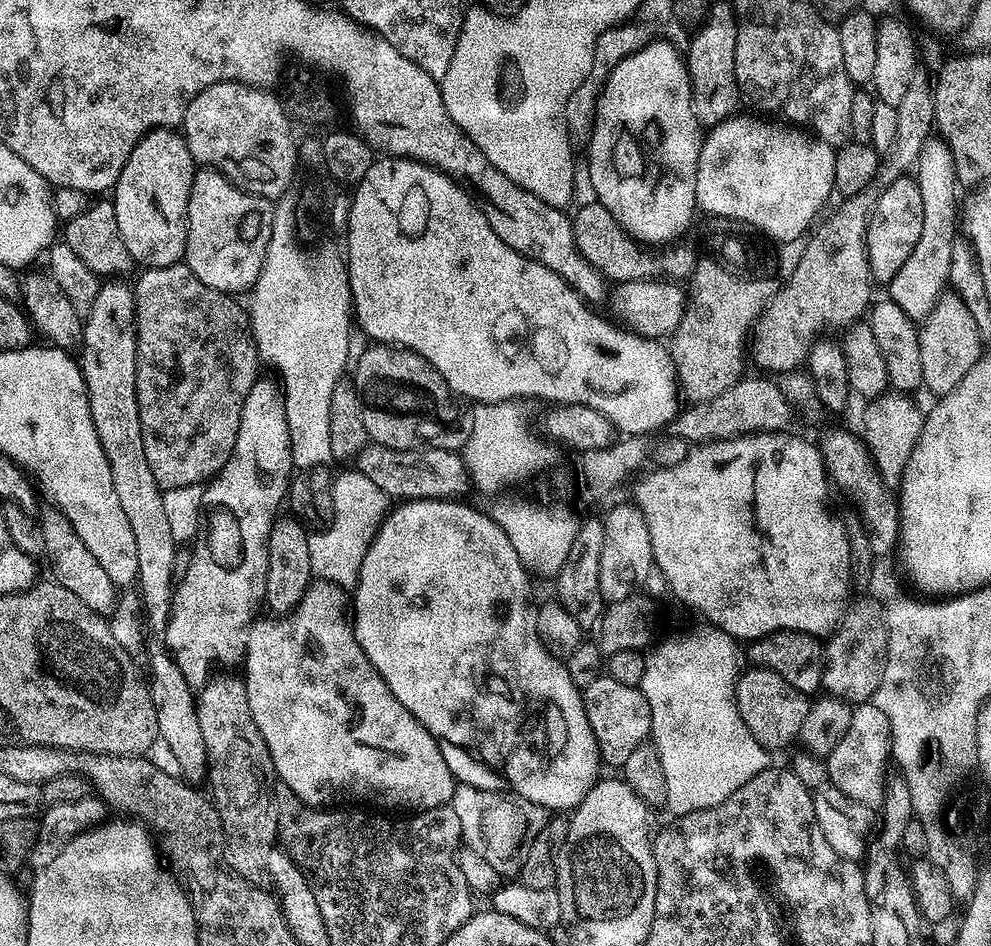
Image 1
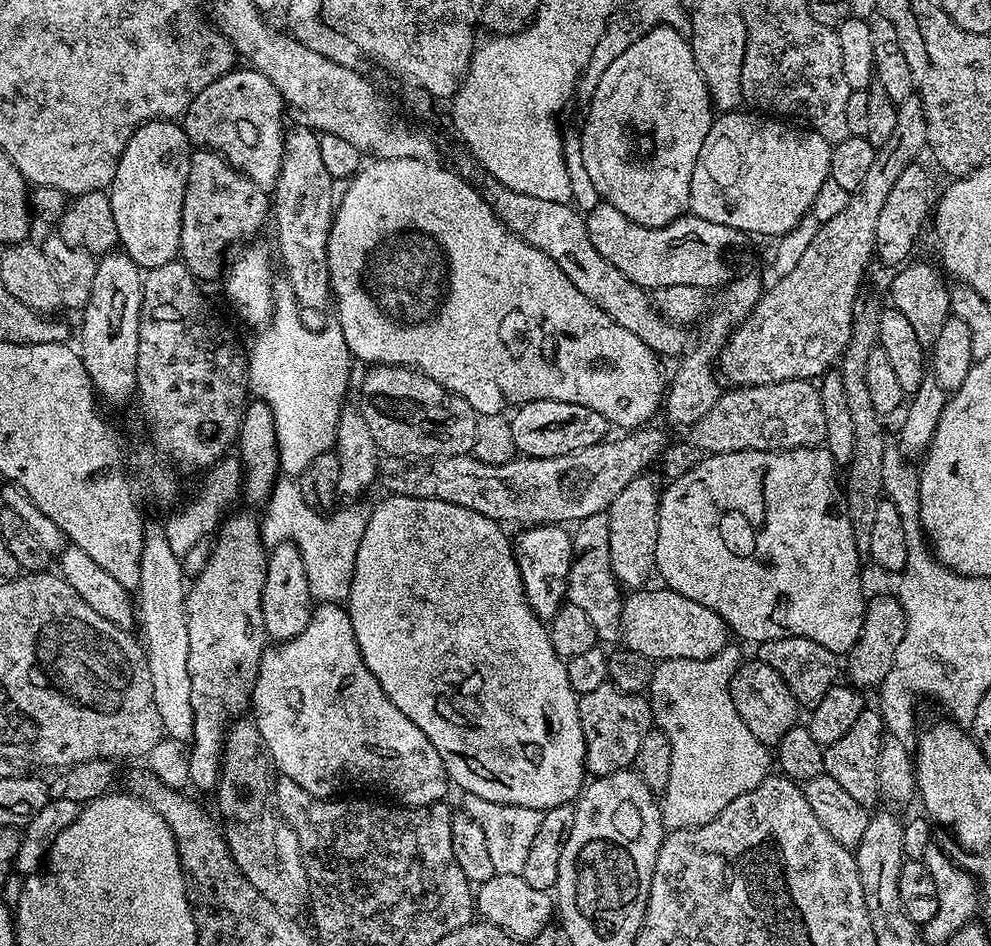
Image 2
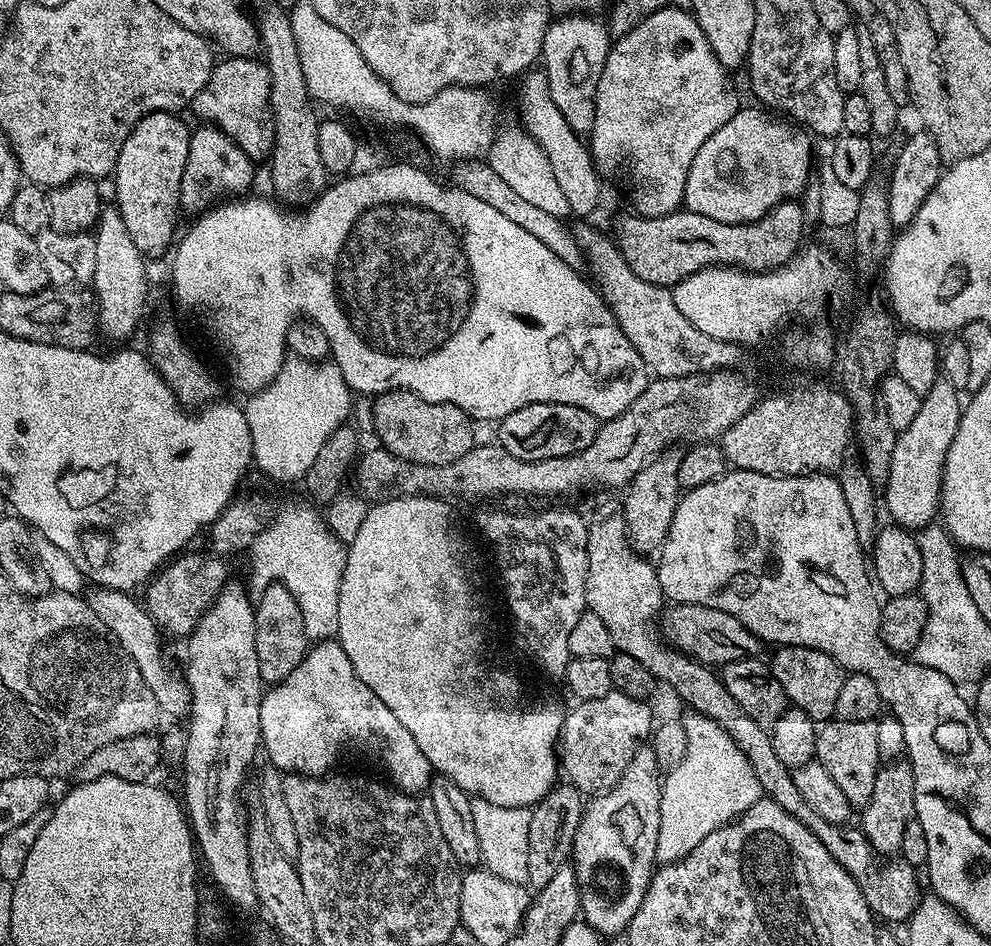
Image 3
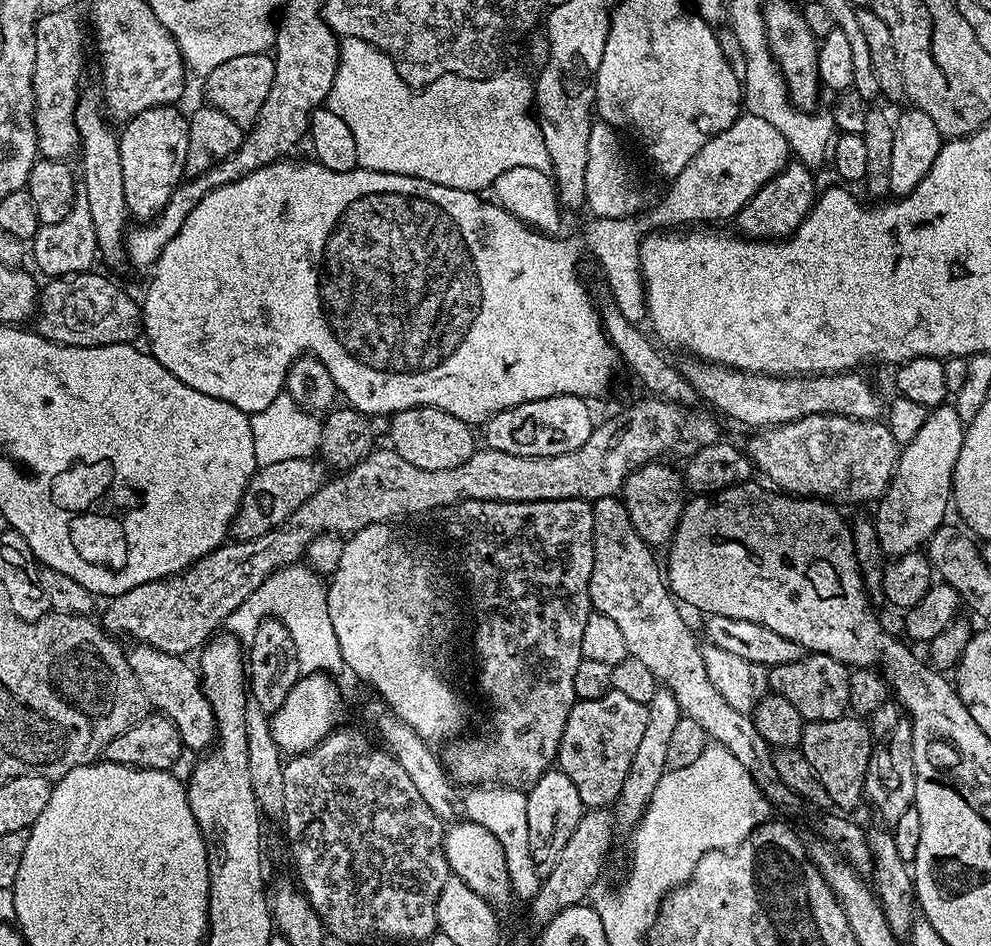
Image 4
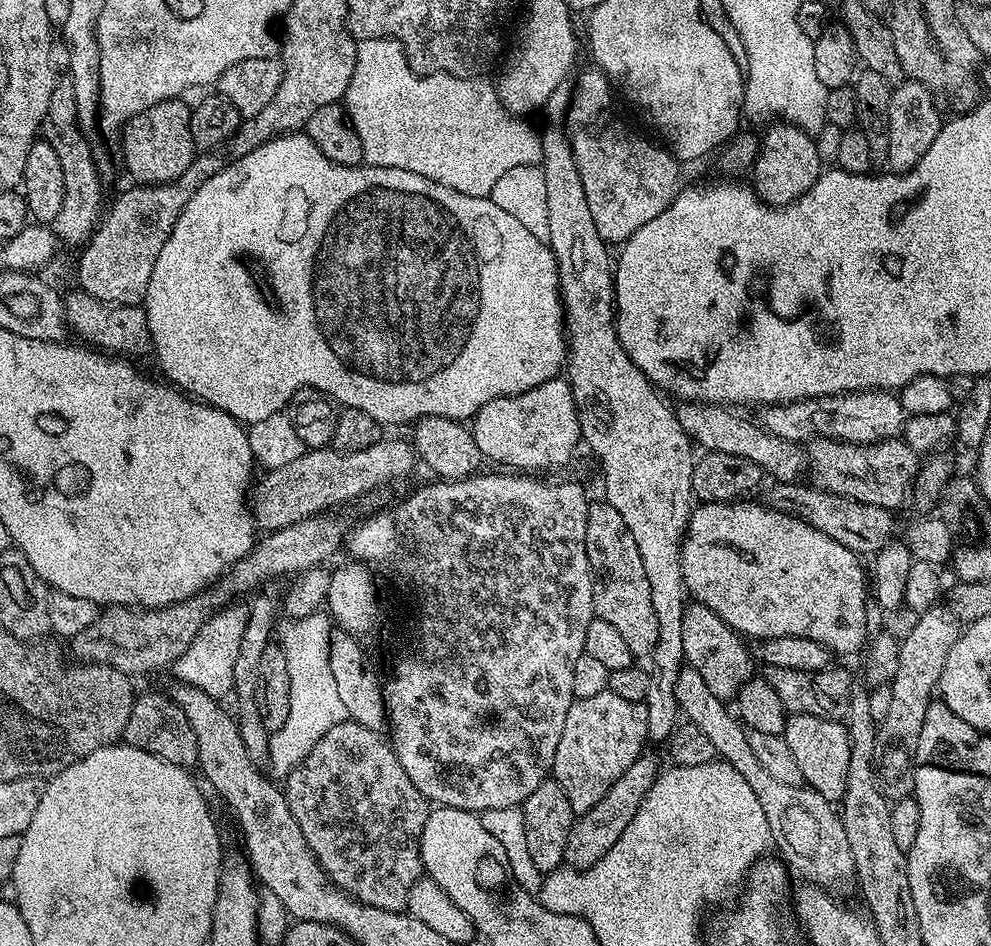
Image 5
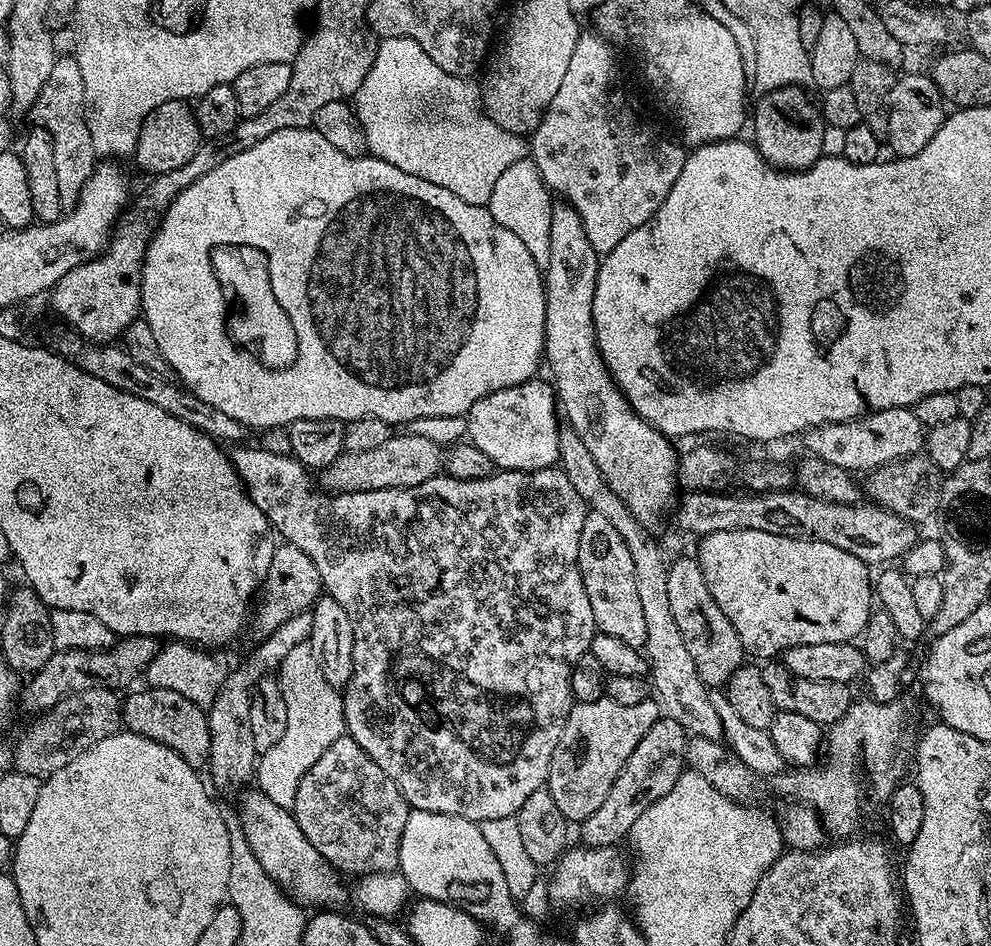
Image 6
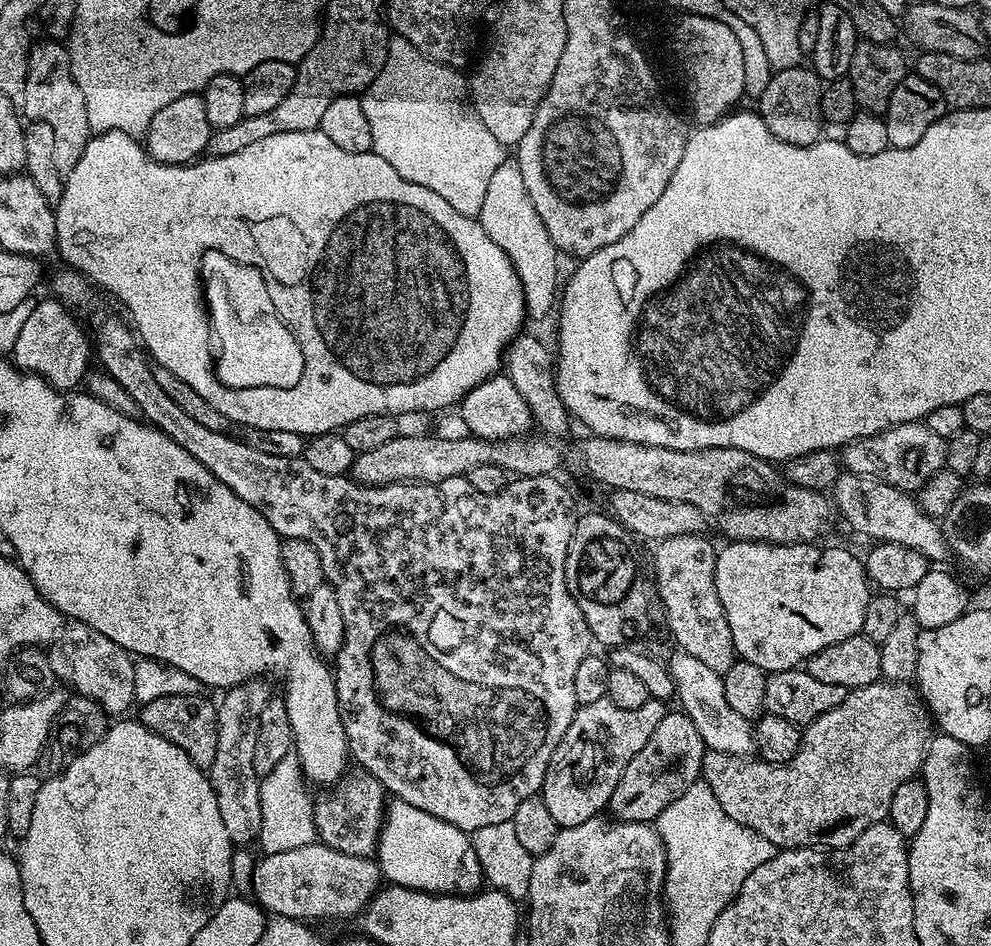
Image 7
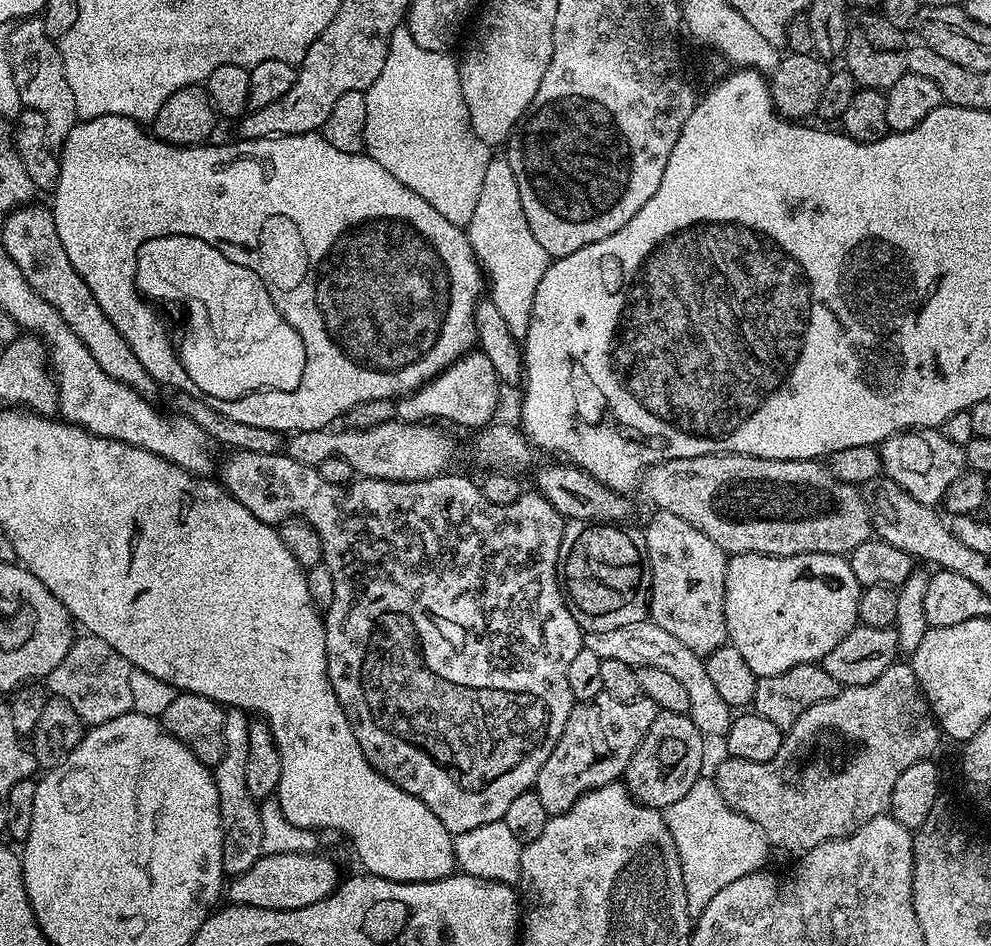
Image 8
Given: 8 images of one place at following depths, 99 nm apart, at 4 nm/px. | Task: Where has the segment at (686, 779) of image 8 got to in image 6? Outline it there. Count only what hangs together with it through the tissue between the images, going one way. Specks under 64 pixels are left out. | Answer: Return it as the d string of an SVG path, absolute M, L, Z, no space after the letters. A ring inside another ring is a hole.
M661 715L654 726L646 730L642 742L634 746L634 754L630 754L626 766L622 766L618 778L614 778L614 786L610 786L610 794L606 794L602 806L598 806L598 810L594 810L590 818L579 821L579 843L586 848L619 845L619 840L623 841L634 822L638 822L642 810L646 810L646 806L654 806L654 802L658 802L658 798L662 798L662 794L666 794L670 786L674 786L674 782L678 782L680 775L686 771L684 747L689 739L689 733L684 731L681 724L674 722L674 718Z

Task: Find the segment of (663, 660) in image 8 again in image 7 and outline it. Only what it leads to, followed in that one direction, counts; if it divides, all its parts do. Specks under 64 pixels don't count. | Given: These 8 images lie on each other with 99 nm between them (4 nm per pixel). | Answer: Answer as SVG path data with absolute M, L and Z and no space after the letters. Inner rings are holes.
M675 650L666 656L670 674L676 683L676 696L679 707L694 722L694 727L702 738L705 749L722 750L722 754L751 757L756 752L756 733L753 721L742 718L730 707L724 697L724 677L721 673L710 670L706 662L694 658L694 654Z

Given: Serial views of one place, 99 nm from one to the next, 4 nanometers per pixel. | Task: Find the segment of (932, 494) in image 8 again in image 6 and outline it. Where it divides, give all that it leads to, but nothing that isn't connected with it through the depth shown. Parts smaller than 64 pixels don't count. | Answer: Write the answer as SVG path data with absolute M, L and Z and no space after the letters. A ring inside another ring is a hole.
M883 408L854 420L809 428L803 433L803 440L811 455L834 466L842 466L853 474L871 474L878 467L917 455L925 447L926 429L918 422L912 408Z

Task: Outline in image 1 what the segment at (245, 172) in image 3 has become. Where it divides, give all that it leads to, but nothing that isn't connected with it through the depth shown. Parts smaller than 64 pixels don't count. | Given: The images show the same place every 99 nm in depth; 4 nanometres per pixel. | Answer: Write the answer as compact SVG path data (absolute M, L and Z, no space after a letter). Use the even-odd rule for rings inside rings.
M201 167L190 186L183 263L214 290L229 294L247 293L258 278L266 258L272 209L269 201L236 188L222 173Z

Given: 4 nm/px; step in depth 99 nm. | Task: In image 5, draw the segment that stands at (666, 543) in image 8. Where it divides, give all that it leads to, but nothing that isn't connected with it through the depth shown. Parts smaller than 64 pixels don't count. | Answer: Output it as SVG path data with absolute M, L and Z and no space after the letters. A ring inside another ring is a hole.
M692 602L685 607L682 618L682 650L687 667L698 670L710 694L722 701L731 701L739 694L740 687L753 679L754 656L744 644L747 644L745 637L722 622L722 618L718 618L718 614L714 614L714 610L710 610L705 604Z

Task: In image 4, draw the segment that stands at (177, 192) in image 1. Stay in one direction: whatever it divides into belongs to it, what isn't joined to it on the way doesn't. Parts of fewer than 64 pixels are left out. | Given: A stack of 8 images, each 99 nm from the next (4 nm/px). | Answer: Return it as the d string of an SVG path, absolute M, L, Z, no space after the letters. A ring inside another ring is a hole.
M163 104L157 108L151 108L150 110L142 110L142 114L138 114L135 118L127 121L127 123L123 125L124 133L122 131L119 133L120 157L122 158L122 186L126 190L126 206L128 207L129 213L131 213L137 221L150 222L153 217L164 209L166 202L170 202L170 194L174 194L174 190L185 179L184 167L186 166L186 146L188 145L188 116L185 115L185 113L180 113L178 109L179 107Z

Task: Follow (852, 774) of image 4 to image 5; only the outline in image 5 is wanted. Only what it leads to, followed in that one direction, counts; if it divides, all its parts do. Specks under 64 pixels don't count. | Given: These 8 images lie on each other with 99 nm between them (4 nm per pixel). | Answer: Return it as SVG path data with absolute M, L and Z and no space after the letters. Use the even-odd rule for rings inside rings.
M798 712L789 715L783 738L786 746L790 746L790 751L794 753L798 770L802 770L804 784L822 794L822 798L833 802L843 801L848 785L851 754L851 734L847 723Z

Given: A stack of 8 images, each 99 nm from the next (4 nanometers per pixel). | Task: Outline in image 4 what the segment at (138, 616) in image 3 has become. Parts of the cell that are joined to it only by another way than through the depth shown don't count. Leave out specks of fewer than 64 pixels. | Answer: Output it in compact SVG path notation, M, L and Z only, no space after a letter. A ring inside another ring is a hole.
M146 644L129 647L126 655L130 670L134 670L134 678L138 678L138 686L142 686L142 694L159 715L174 722L185 749L195 754L211 749L216 738L216 719L204 687L200 685L199 671L193 665L191 668L185 657L171 656Z

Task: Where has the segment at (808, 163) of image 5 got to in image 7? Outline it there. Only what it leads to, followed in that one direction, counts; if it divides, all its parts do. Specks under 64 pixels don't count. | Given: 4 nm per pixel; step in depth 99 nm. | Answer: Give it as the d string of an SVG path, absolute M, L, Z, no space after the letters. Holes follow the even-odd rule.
M811 66L781 68L773 71L770 83L758 98L760 104L758 111L762 122L766 122L766 130L770 130L770 134L774 134L782 142L790 142L794 146L815 144L822 136L821 91L821 78L816 69Z

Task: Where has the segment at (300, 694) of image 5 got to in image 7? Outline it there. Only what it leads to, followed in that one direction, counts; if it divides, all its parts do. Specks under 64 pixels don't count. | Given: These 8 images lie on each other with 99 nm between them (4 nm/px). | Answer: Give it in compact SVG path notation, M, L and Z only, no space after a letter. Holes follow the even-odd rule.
M295 754L282 758L278 766L274 766L274 770L261 777L259 781L261 828L258 845L262 848L260 850L268 855L317 843L318 837L313 822L315 805L304 790L305 775Z

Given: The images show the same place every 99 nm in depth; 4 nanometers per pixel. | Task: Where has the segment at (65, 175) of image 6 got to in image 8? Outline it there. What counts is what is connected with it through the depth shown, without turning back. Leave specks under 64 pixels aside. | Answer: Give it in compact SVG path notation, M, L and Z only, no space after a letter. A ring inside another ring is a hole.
M43 19L21 20L9 31L8 57L12 72L16 75L16 85L20 88L21 105L38 110L42 118L46 118L49 144L63 145L72 127L78 123L76 103L74 93L70 91L70 82L66 82L66 70L62 66L59 43L52 40L50 34L46 34Z

